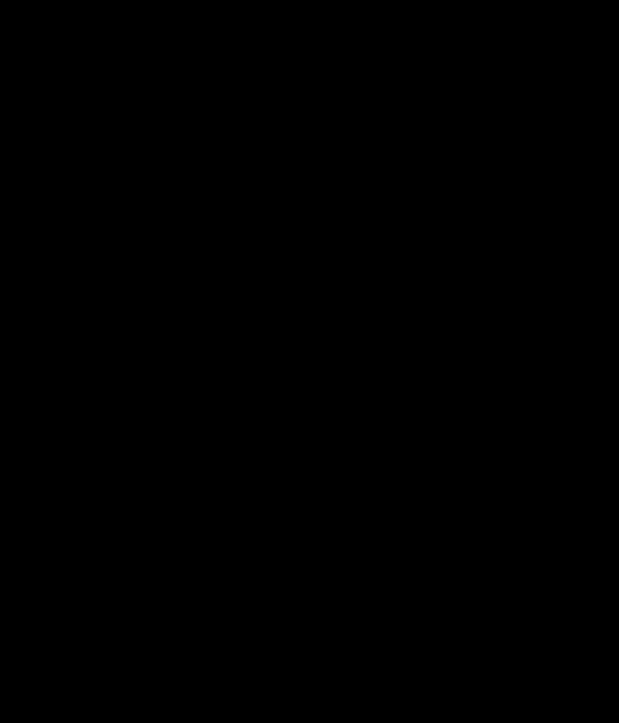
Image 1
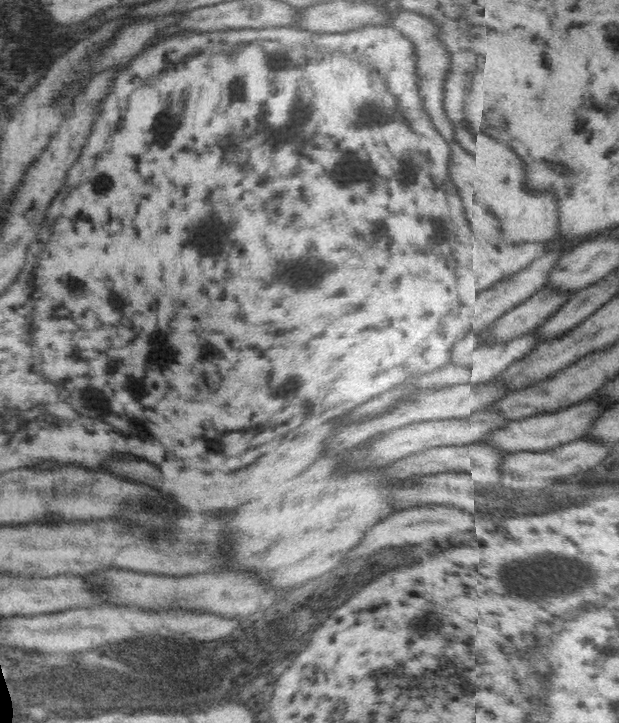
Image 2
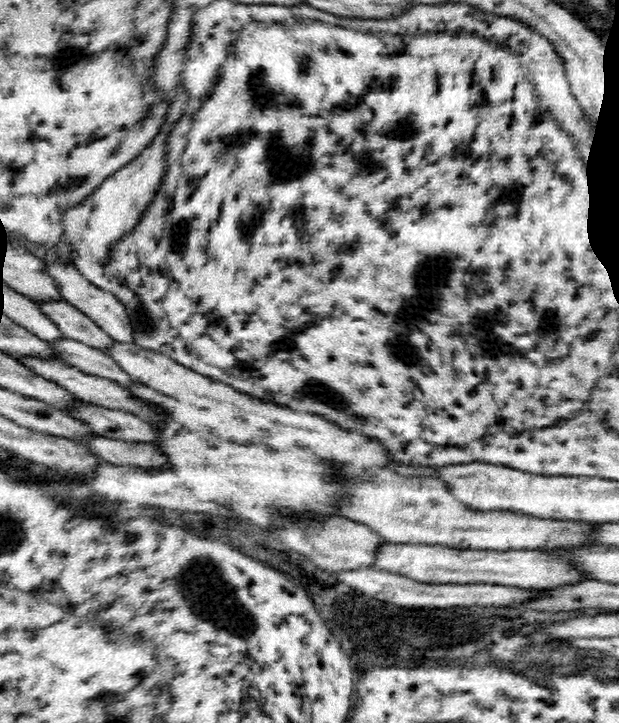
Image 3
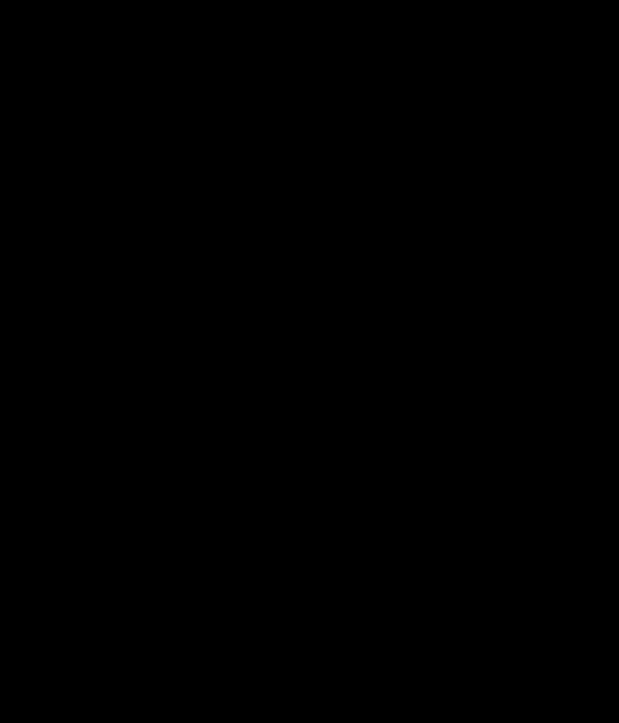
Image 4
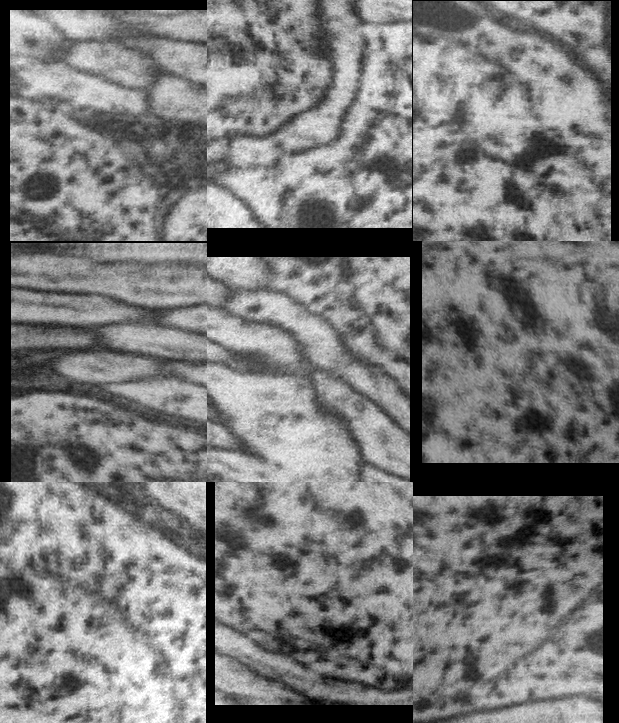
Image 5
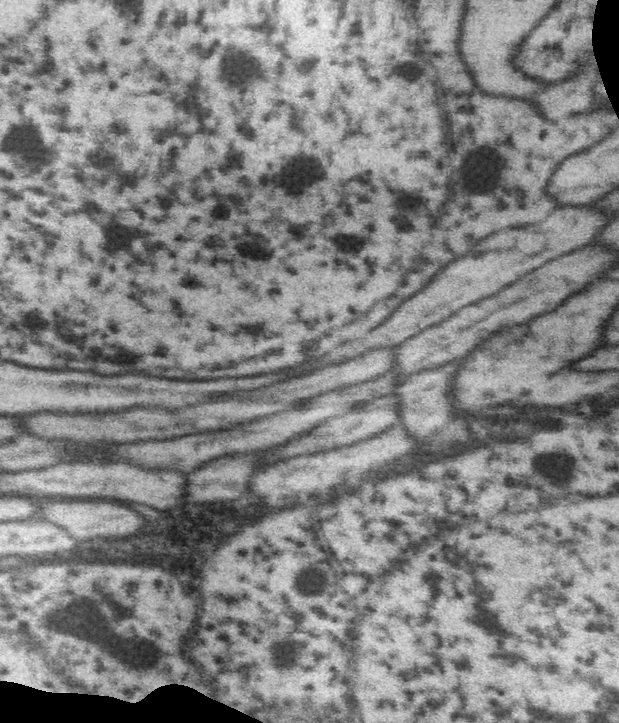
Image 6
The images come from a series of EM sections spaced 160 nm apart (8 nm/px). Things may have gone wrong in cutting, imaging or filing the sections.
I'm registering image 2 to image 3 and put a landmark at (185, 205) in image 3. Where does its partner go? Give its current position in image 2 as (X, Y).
(444, 204)

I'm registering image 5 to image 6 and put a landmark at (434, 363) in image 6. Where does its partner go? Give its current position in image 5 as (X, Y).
(335, 434)

